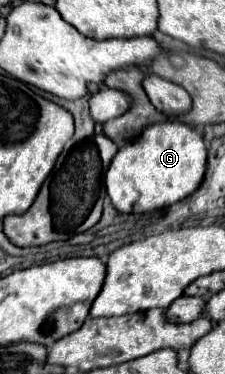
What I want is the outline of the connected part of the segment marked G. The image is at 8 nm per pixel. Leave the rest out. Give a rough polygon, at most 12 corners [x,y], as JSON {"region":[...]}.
{"region":[[154,123],[114,155],[120,213],[170,207],[206,171],[202,135]]}

